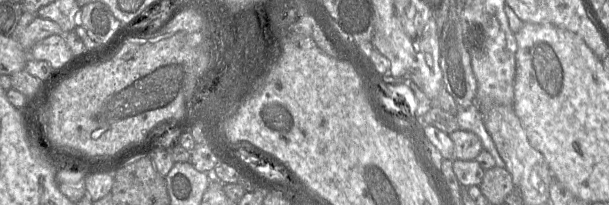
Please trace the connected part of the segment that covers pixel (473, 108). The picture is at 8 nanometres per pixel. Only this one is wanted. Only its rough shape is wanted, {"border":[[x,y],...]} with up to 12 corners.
{"border":[[476,103],[458,106],[460,130],[475,133],[483,149],[495,159],[496,166],[506,168],[494,141],[483,122]]}

